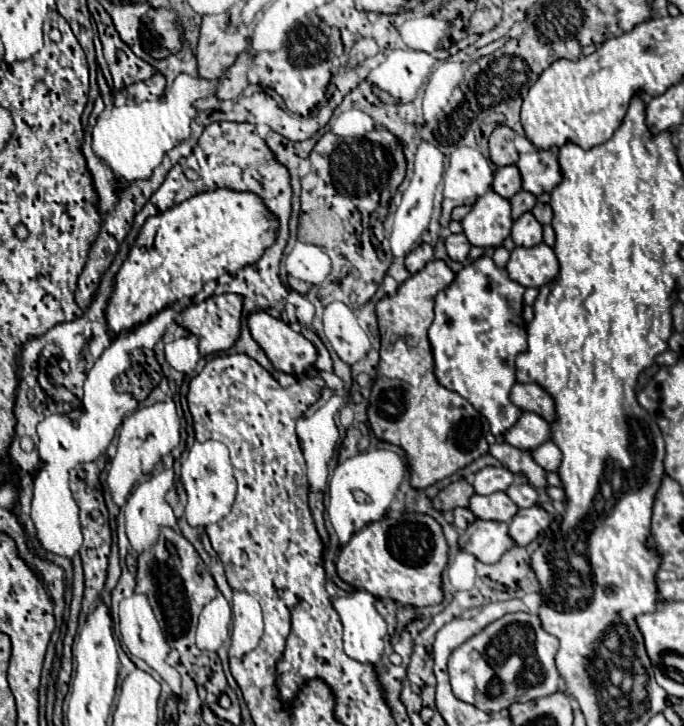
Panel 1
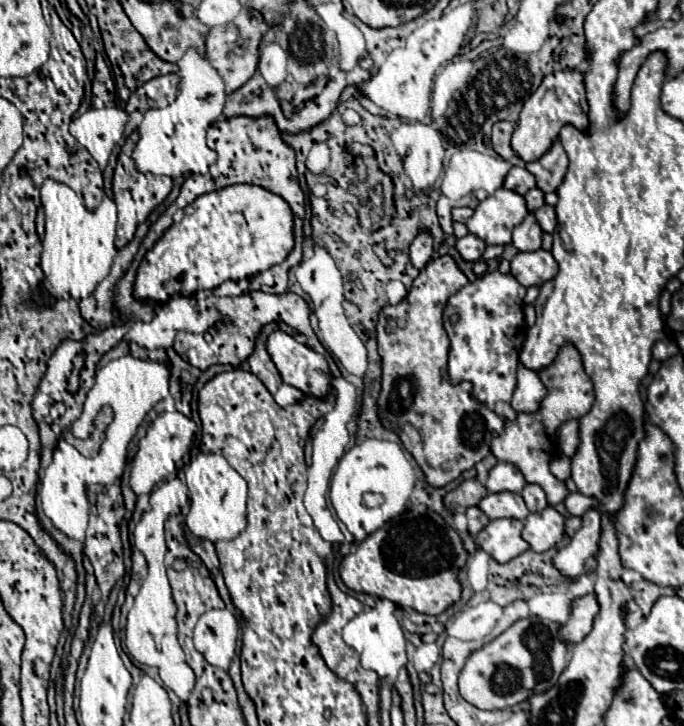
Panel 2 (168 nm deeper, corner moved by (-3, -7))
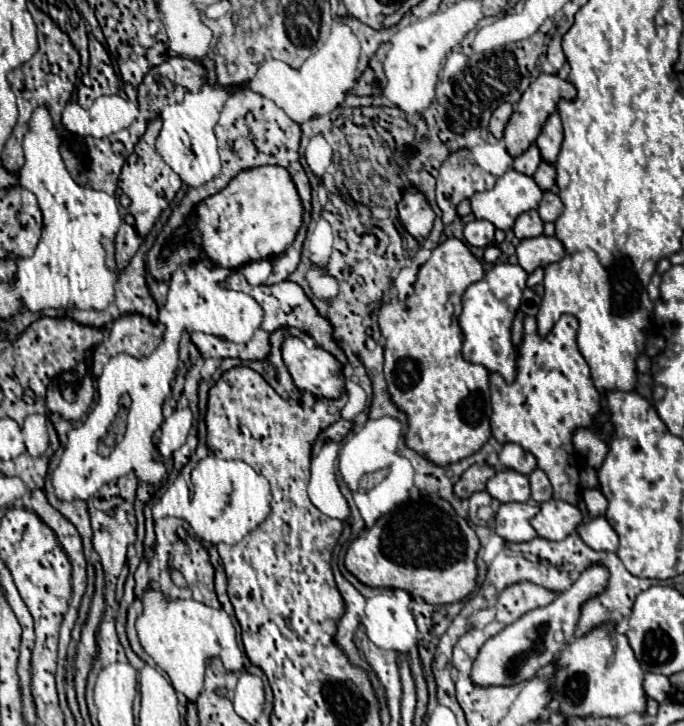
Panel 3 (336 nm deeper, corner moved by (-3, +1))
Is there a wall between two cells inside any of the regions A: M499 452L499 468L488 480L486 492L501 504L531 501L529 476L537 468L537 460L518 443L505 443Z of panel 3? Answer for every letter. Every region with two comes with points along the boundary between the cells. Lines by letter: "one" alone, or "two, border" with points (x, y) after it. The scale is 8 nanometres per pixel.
A: two, border (499, 468), (513, 468), (528, 476)

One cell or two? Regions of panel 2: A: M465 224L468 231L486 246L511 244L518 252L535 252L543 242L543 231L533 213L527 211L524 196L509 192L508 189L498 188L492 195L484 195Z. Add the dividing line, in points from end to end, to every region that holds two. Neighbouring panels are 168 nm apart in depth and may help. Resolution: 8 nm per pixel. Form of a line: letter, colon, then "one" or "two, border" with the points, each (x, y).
A: two, border (528, 212), (511, 231), (511, 243)

